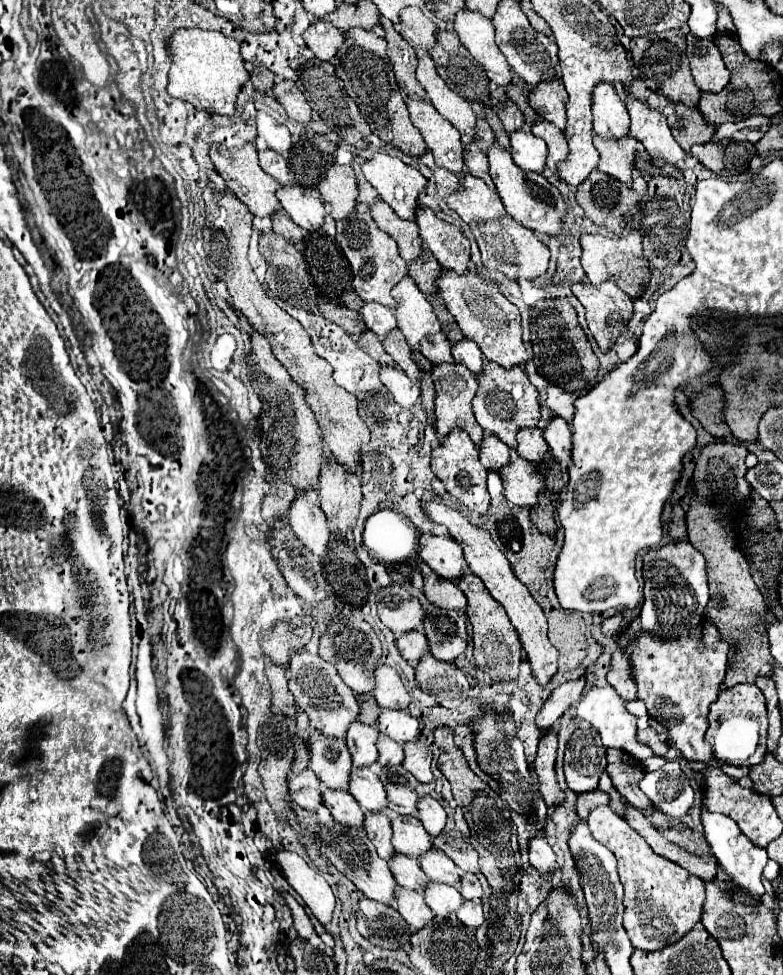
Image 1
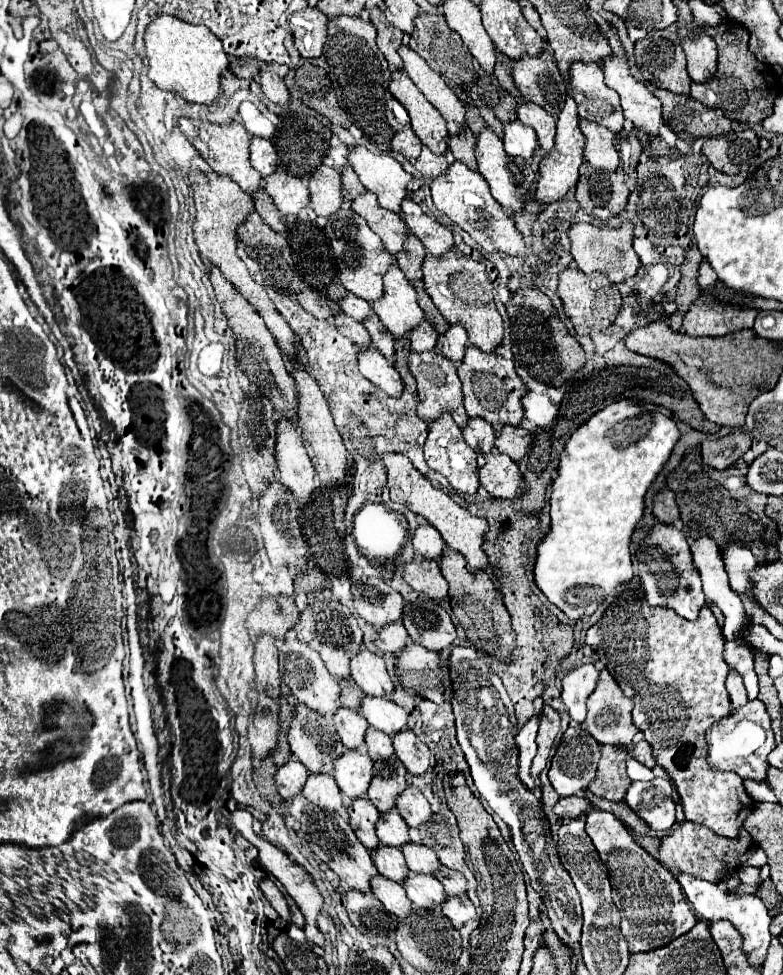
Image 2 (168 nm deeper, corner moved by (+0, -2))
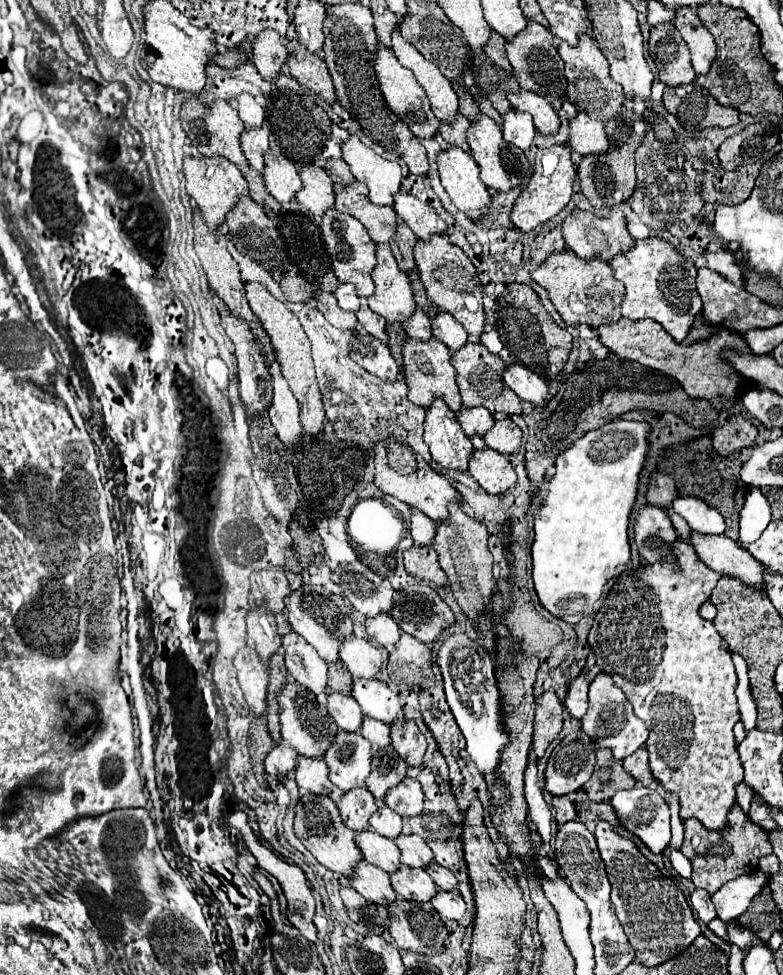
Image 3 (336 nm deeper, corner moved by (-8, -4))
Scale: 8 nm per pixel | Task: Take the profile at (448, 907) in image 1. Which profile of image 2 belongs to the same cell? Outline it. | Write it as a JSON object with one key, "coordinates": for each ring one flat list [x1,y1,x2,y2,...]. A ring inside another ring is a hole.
{"coordinates":[[409,874,409,878,403,882,403,888,407,898,417,908,437,908,447,898,441,882,431,874]]}

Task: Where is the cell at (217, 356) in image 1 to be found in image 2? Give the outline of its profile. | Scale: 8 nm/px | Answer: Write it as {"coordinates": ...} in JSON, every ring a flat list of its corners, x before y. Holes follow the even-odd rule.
{"coordinates":[[219,342,205,346,199,352,199,358,197,358,197,366,199,366,201,374,205,374,205,376,217,376,221,372,223,354,225,354,225,348]]}

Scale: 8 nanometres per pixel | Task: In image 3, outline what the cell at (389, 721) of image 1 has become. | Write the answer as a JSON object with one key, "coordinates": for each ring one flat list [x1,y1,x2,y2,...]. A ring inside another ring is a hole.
{"coordinates":[[353,680,353,698,363,714,385,724,393,724,403,716,397,696,383,680]]}

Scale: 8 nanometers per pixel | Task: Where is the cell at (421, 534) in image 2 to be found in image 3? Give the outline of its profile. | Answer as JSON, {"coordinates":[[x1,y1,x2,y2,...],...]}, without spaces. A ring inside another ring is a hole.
{"coordinates":[[415,510,411,516,411,536,417,546,429,546,435,538,435,522,429,516,423,516,423,512]]}

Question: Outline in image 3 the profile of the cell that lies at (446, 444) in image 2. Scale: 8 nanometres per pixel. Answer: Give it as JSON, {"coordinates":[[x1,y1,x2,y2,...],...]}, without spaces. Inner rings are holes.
{"coordinates":[[435,400,435,404,427,408,423,440,439,466,455,472,469,470,469,460,475,448,463,434,455,412,443,400]]}

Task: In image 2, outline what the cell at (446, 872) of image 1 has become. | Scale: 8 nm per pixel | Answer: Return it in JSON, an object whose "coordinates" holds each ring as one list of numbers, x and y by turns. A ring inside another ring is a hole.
{"coordinates":[[409,842,409,846,403,846,401,852,403,852,405,862,407,862,407,868,411,872,417,872,417,874,433,874,441,866,437,854,431,848,423,846,423,844]]}

